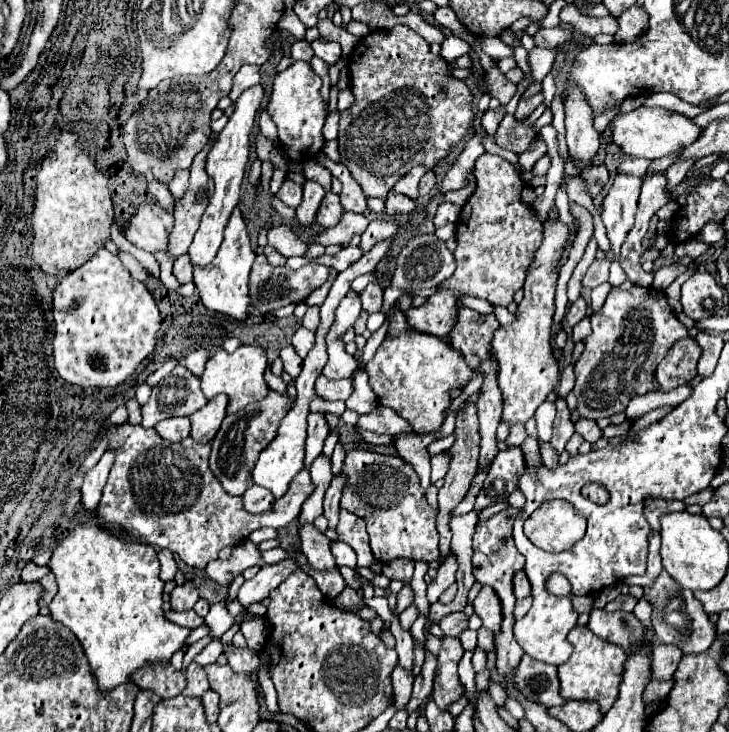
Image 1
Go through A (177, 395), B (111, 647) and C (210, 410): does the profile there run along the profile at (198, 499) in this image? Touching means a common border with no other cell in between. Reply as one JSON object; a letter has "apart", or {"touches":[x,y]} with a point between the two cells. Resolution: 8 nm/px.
{"A":{"touches":[146,427]},"B":{"touches":[139,541]},"C":{"touches":[198,441]}}

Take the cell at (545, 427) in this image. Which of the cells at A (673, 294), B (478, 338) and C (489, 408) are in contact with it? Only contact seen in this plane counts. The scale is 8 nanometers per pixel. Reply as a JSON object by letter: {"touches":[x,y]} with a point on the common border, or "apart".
{"A":"apart","B":"apart","C":"apart"}

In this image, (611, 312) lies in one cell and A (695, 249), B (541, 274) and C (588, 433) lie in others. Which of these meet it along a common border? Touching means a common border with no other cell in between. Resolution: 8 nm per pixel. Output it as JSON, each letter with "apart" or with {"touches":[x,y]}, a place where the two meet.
{"A":"apart","B":"apart","C":{"touches":[587,418]}}

